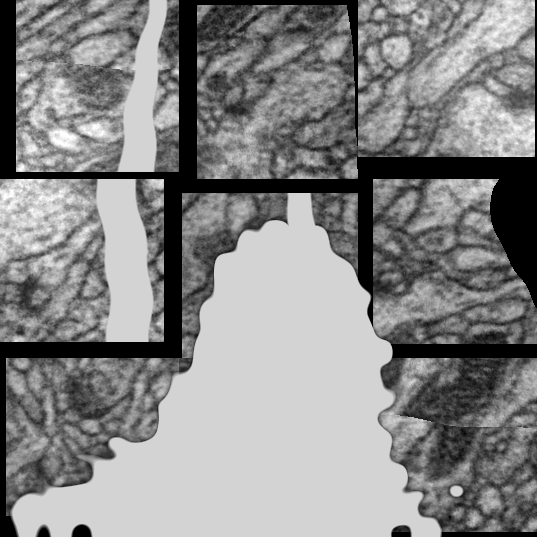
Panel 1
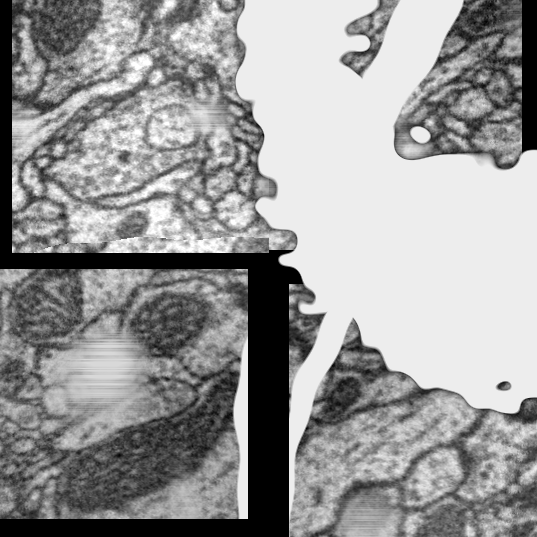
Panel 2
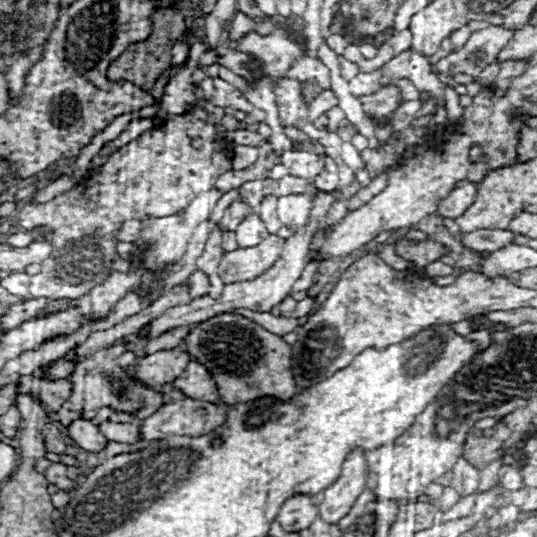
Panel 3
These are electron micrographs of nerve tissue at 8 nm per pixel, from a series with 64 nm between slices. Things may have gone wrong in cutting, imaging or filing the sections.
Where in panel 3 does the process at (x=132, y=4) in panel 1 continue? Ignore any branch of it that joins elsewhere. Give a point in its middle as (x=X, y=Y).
(x=171, y=340)

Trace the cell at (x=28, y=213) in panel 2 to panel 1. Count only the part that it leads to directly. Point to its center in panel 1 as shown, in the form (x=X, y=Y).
(x=18, y=272)

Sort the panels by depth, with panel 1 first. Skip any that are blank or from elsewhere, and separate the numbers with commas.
1, 3, 2

